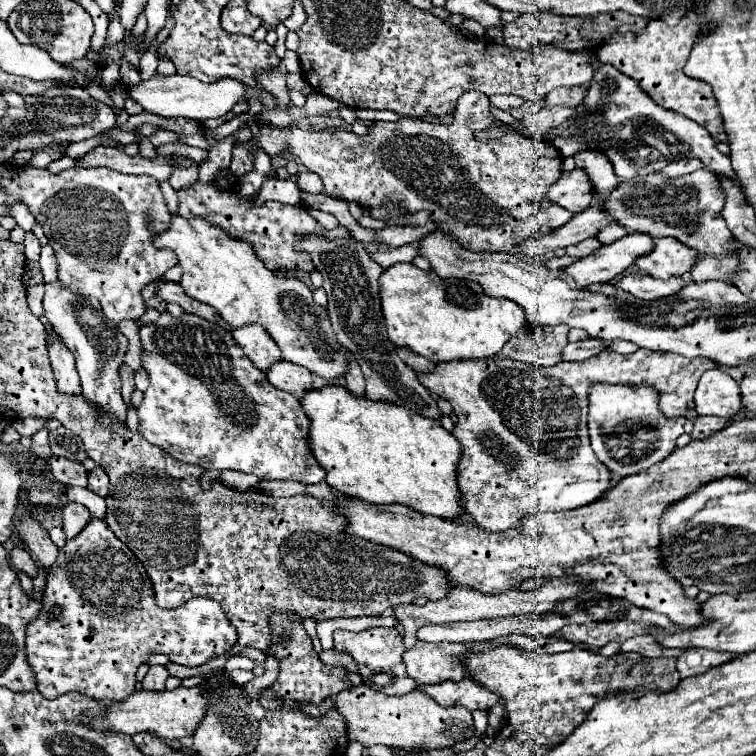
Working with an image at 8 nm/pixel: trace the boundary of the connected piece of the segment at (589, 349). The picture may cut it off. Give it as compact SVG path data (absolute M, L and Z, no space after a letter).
M586 339L586 341L578 341L578 343L568 343L562 353L562 359L584 361L588 357L594 357L596 353L606 351L606 347L608 347L608 343L602 339Z

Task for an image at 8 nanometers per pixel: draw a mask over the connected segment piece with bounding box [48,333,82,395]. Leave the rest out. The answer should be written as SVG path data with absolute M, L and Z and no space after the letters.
M56 333L50 335L48 353L50 353L50 361L52 361L52 369L54 369L58 391L64 393L64 395L82 393L80 377L78 377L76 367L74 367L74 357L72 357L68 347L60 341L60 337Z

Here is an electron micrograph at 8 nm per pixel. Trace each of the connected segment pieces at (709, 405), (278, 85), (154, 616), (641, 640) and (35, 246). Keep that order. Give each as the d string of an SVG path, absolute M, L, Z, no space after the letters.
M710 369L702 375L694 393L698 415L716 415L732 419L740 409L740 387L738 383L720 369Z
M266 71L258 75L258 85L262 89L268 89L268 93L272 93L272 97L276 97L276 101L280 101L280 109L288 111L290 107L290 93L286 87L286 79L282 73L276 71Z
M92 517L74 539L66 541L46 579L42 613L26 627L26 659L34 671L36 689L46 699L76 691L100 701L124 701L134 691L138 667L152 653L164 653L178 665L200 667L228 653L238 637L234 625L224 617L220 603L214 599L192 597L184 607L158 609L146 569L102 519Z
M640 635L640 637L632 637L632 639L624 641L622 651L634 651L644 657L678 657L684 653L682 649L666 649L652 635Z
M26 233L24 253L26 253L26 259L28 259L28 261L38 261L38 257L40 257L40 243L38 243L38 239L34 237L34 233Z

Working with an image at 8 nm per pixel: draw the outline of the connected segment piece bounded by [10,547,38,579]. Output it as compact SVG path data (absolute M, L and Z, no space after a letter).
M16 547L16 549L10 553L10 559L12 559L12 563L16 565L16 569L24 571L30 579L34 579L34 577L38 575L38 567L36 567L36 563L32 561L32 557L30 557L30 553L28 553L26 549Z

